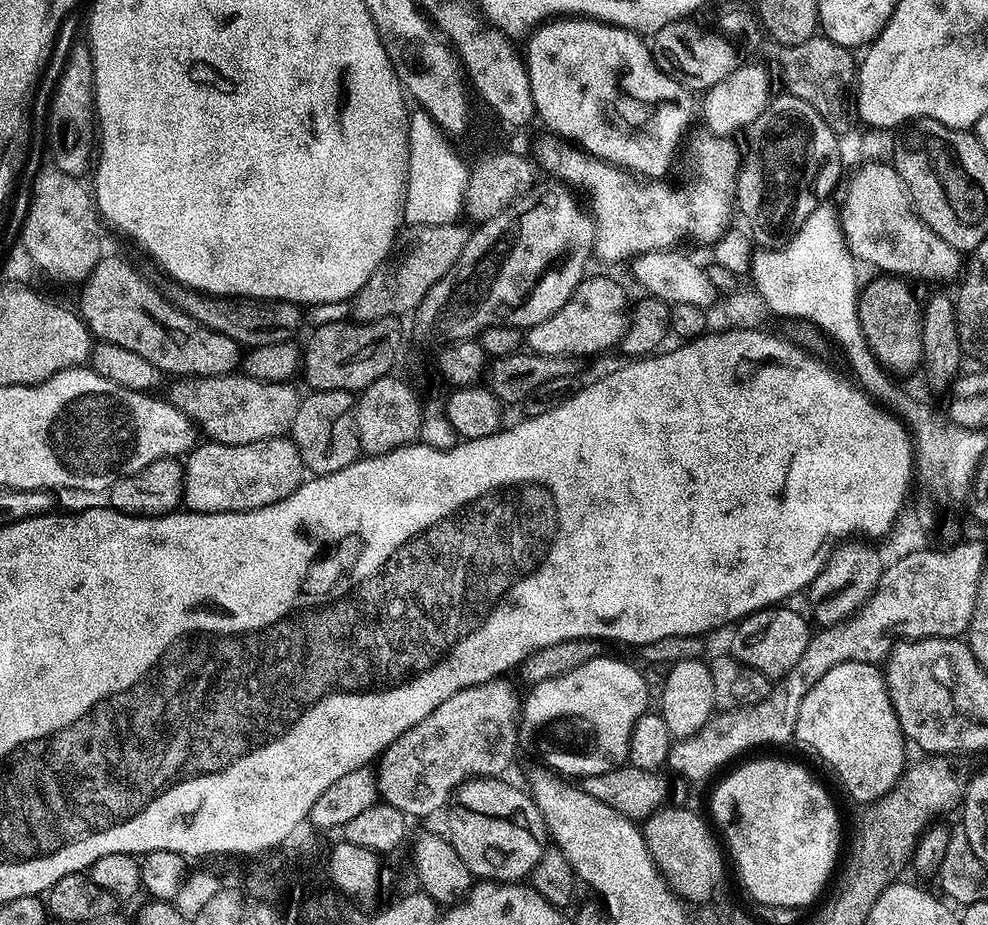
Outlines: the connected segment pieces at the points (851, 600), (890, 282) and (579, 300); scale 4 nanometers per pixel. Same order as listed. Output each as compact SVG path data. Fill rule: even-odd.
M845 543L806 589L806 597L812 603L811 619L816 619L821 629L835 628L837 624L842 624L856 615L871 598L880 581L882 563L880 564L879 556L868 548L858 548L851 544L853 543Z
M876 274L868 285L859 289L856 305L858 306L858 322L870 350L879 358L885 369L898 372L908 372L911 368L919 369L924 359L922 350L922 311L921 301L916 301L916 296L912 293L912 288L907 279L891 274Z
M585 275L583 282L570 294L566 306L546 322L538 322L527 329L526 344L537 356L592 356L595 352L615 349L628 325L630 299L624 288L608 276Z

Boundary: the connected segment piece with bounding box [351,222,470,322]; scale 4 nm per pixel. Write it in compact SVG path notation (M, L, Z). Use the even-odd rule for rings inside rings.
M460 222L425 224L411 229L408 241L393 251L374 274L360 288L352 300L351 315L357 321L404 318L407 312L415 313L431 288L450 271L454 262L466 250L470 235Z

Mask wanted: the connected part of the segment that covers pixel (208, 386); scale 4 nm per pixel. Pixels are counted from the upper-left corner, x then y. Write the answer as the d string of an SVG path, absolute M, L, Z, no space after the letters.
M243 374L226 376L193 376L185 379L170 395L172 407L179 412L185 412L199 429L208 434L209 441L218 444L249 444L259 440L272 440L275 436L291 433L294 418L298 418L298 410L302 399L301 393L296 393L291 383L275 384L262 382Z

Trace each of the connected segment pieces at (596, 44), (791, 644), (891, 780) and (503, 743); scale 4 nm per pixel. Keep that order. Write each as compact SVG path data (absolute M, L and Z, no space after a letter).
M568 14L563 18L552 18L547 22L541 23L527 37L528 52L526 51L526 63L528 65L528 77L530 78L530 90L534 98L534 106L539 123L544 123L552 132L557 132L559 139L564 142L571 142L579 146L589 156L596 156L599 160L604 160L608 164L613 164L616 168L623 168L625 172L637 177L647 178L649 181L656 182L672 168L672 163L676 160L676 151L680 148L680 143L684 140L684 135L688 132L688 127L692 124L692 119L696 116L696 100L689 89L683 88L677 80L662 74L652 57L652 49L647 43L644 44L637 33L619 28L613 24L603 24L600 20L581 16L579 14Z
M792 606L763 608L745 616L731 629L733 632L730 655L769 678L779 678L794 670L798 658L802 658L803 652L806 651L810 631L808 632L809 621L804 621L794 609L788 607Z
M846 662L842 666L826 670L826 675L814 682L810 694L802 698L802 706L798 706L795 739L801 740L806 747L813 748L832 767L833 774L840 779L840 784L848 791L849 798L857 800L860 806L873 804L875 800L883 798L904 774L906 737L900 729L896 711L890 702L884 672L874 664Z
M508 678L487 680L485 684L472 686L466 690L458 690L458 694L450 694L450 698L446 698L446 702L442 702L442 706L438 706L430 714L426 714L426 718L422 718L422 722L418 722L410 730L406 730L402 733L402 735L378 757L380 769L377 767L374 775L376 778L376 791L379 799L383 801L383 803L394 806L398 810L402 810L404 815L409 818L415 818L415 816L428 816L431 812L438 811L440 807L441 811L441 809L451 801L456 789L468 781L477 778L503 777L505 775L504 771L511 766L512 759L515 758L516 752L518 753L518 717L520 715L521 707L521 697L519 695L516 697L516 692L512 689L512 684L508 681Z

